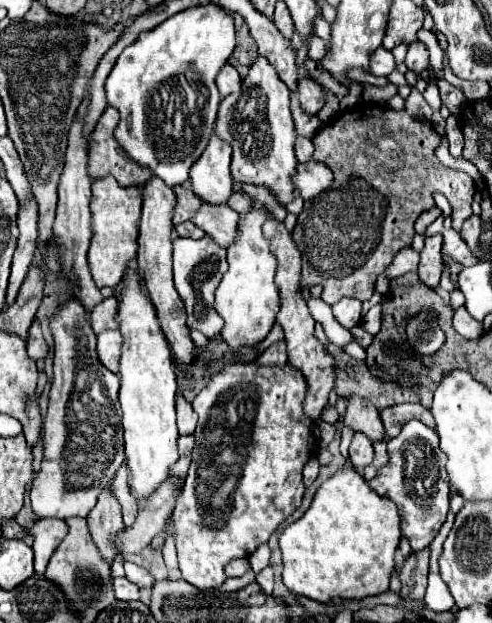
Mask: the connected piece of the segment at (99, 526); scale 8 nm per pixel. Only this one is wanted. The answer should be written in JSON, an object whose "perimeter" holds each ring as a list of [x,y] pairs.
{"perimeter":[[[107,485],[105,491],[99,495],[97,505],[87,515],[87,523],[99,551],[107,561],[111,561],[117,555],[115,547],[111,545],[111,535],[125,529],[121,519],[121,505],[119,501],[115,501],[115,495],[111,493],[111,485]]]}

